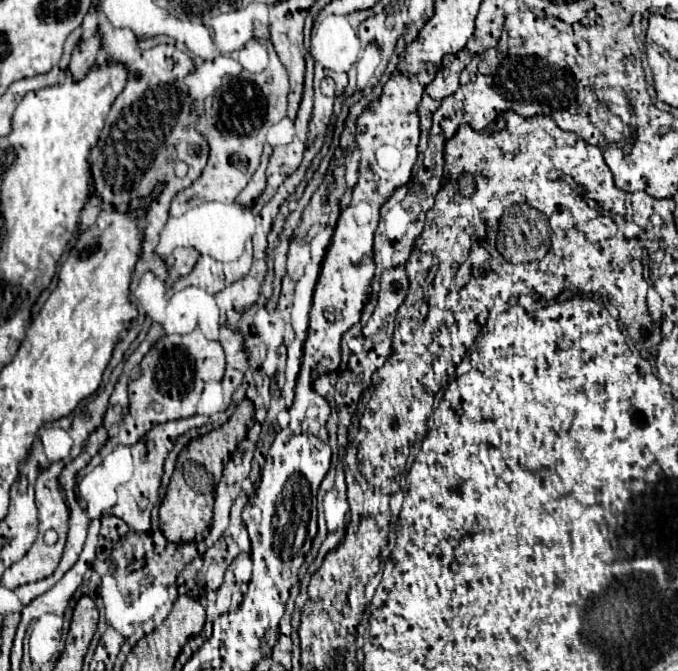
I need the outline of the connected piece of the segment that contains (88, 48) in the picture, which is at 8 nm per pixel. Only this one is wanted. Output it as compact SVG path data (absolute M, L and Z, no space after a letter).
M92 35L90 39L86 41L80 41L78 47L74 49L72 53L72 59L70 59L70 73L74 75L74 79L82 79L88 69L96 63L96 55L100 51L100 35Z

